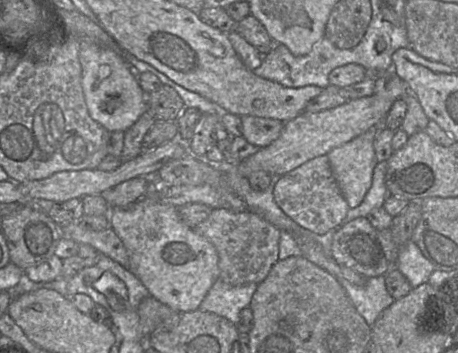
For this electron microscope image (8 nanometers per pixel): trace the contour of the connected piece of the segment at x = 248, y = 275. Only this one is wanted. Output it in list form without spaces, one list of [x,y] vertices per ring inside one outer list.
[[[213,209],[208,218],[193,230],[214,245],[219,258],[219,278],[232,286],[261,283],[279,260],[281,230],[249,210]]]

